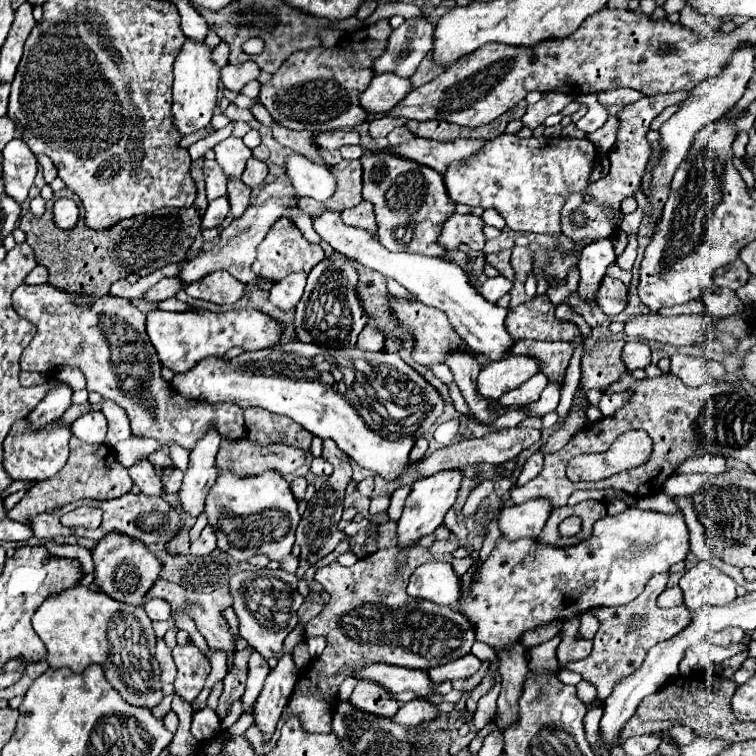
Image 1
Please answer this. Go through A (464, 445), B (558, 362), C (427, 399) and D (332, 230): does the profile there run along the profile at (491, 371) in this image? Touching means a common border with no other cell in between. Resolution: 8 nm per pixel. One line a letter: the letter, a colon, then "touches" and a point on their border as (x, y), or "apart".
A: apart
B: touches (530, 357)
C: apart
D: touches (499, 360)

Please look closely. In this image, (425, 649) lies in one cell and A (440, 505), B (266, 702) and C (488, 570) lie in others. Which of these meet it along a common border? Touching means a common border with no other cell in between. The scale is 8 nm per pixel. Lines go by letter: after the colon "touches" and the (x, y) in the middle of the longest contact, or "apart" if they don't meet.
A: touches (411, 547)
B: touches (279, 717)
C: touches (435, 603)

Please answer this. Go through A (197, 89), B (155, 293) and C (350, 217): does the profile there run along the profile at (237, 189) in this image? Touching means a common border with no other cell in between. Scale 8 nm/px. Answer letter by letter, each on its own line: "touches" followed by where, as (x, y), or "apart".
A: apart
B: apart
C: apart

